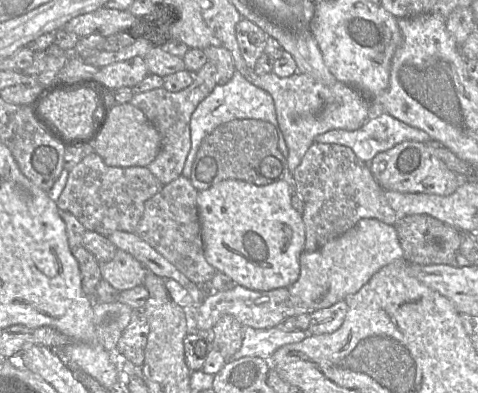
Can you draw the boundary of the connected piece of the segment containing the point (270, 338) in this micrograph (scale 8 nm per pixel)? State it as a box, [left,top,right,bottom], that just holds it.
[230,327,311,362]

